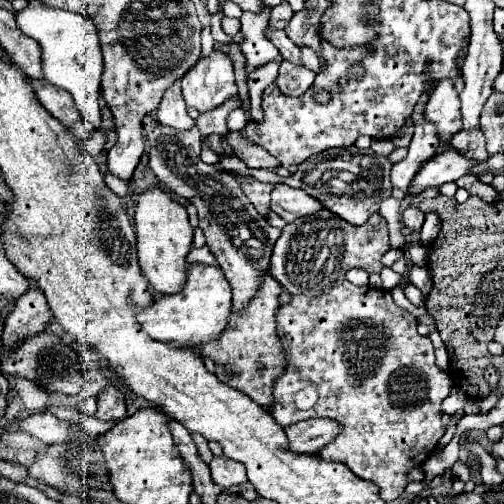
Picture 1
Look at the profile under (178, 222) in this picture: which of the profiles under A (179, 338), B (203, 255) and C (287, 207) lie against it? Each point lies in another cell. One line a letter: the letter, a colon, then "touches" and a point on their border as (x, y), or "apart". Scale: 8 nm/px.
A: touches (180, 289)
B: touches (187, 256)
C: apart

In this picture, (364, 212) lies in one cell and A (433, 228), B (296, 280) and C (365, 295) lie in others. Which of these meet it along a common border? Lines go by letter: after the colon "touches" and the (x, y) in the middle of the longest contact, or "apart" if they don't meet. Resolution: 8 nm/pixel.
A: apart
B: touches (345, 219)
C: apart

